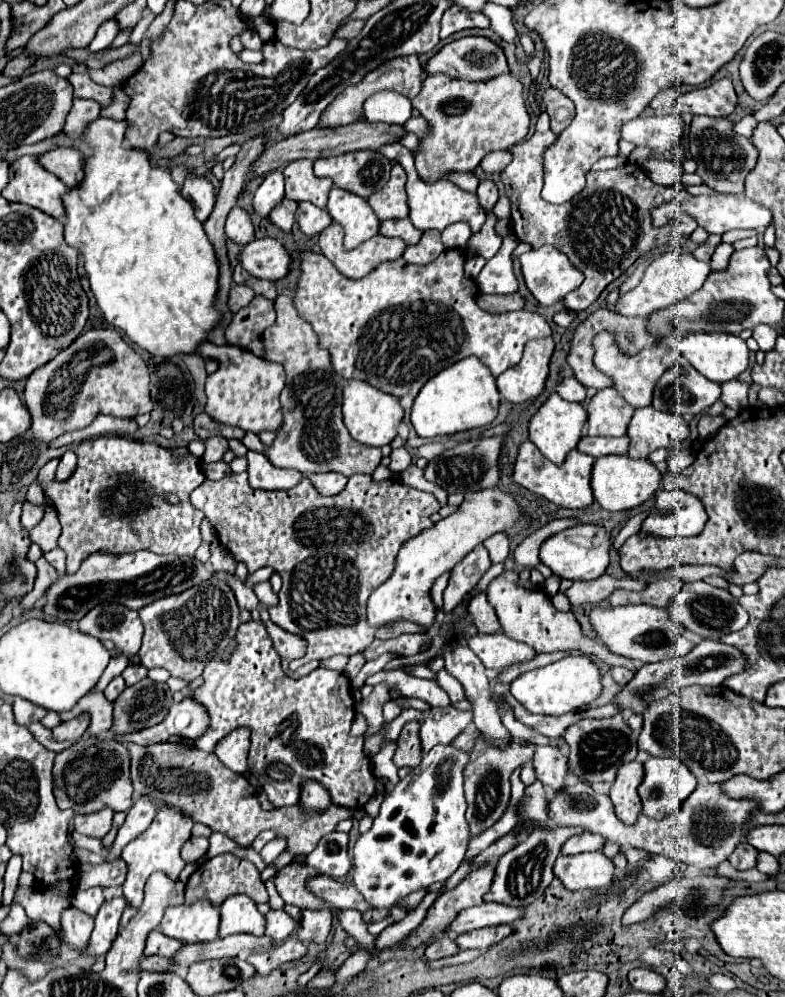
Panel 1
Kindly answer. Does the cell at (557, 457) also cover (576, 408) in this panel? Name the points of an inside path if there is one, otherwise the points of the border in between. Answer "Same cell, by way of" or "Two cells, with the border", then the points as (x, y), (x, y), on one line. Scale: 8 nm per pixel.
Same cell, by way of (569, 433)

